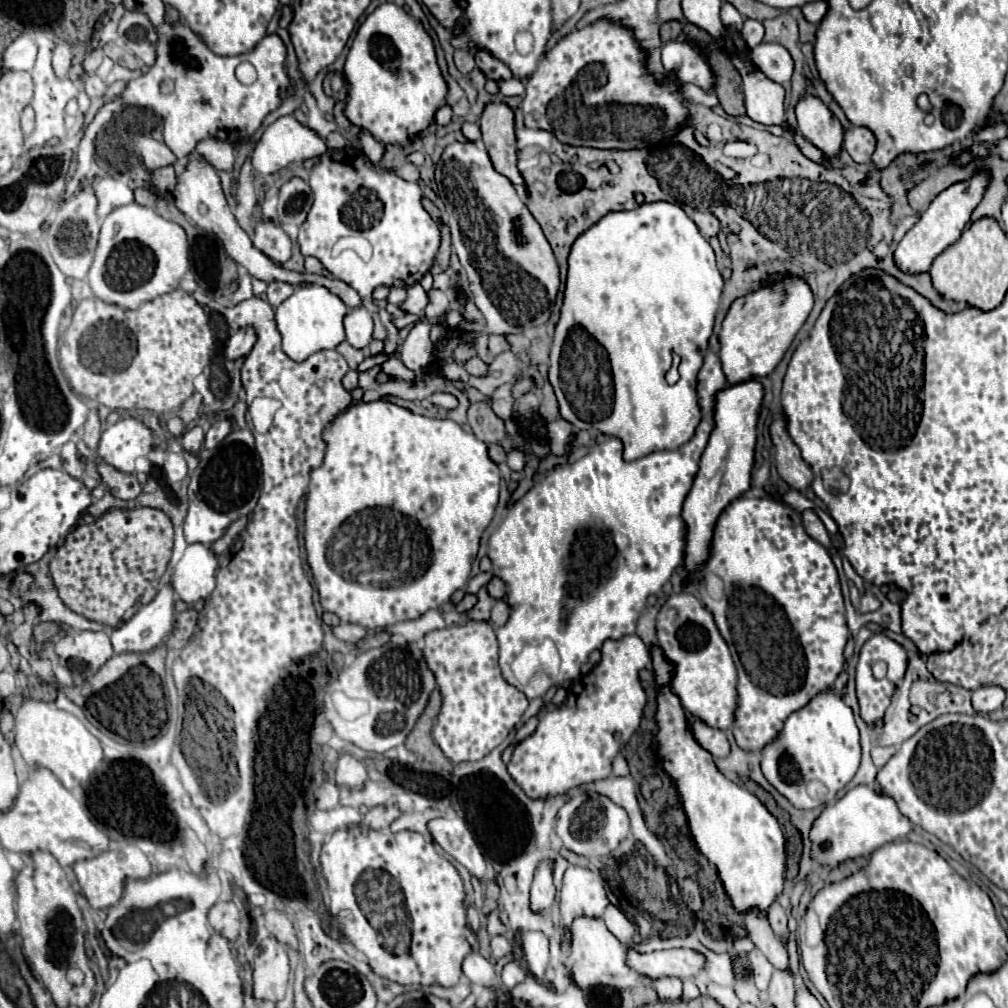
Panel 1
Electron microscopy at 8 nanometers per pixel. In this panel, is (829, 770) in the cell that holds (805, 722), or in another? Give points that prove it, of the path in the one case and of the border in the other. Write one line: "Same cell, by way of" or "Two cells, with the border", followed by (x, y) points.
Same cell, by way of (820, 745)

